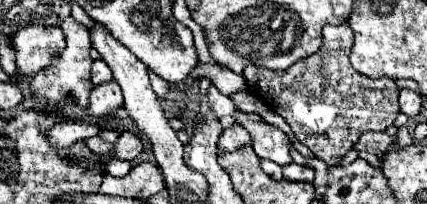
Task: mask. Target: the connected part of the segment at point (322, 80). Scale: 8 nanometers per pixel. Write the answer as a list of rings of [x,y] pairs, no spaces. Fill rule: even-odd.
[[[347,23],[325,25],[323,45],[313,57],[297,61],[297,65],[285,71],[271,71],[257,65],[247,65],[243,71],[249,91],[261,97],[275,113],[287,115],[287,123],[293,127],[297,141],[307,145],[327,165],[337,165],[363,133],[385,131],[399,113],[399,89],[391,87],[391,79],[361,77],[349,63],[351,47],[353,31]]]

